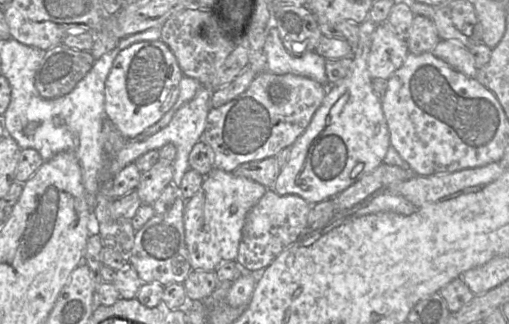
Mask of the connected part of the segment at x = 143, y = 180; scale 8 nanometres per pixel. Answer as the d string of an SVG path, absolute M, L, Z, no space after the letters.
M158 160L150 170L141 173L137 192L142 204L152 205L163 189L172 183L173 161Z

